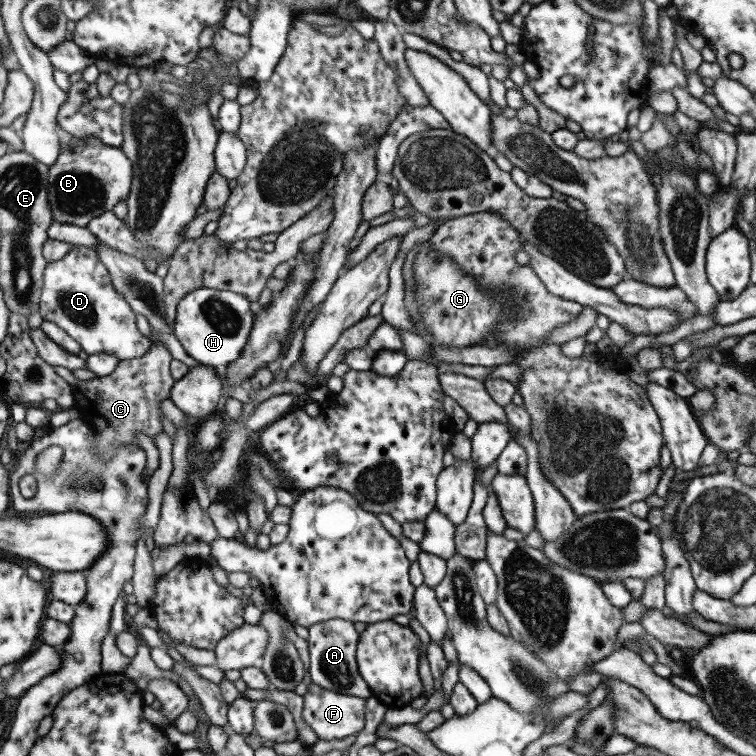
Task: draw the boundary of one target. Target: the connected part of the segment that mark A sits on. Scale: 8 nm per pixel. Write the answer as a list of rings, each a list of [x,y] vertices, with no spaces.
[[[332,619],[312,624],[308,628],[307,646],[309,656],[310,682],[341,694],[358,696],[366,699],[370,696],[369,686],[359,676],[355,651],[359,633],[356,632],[353,623],[342,620]]]

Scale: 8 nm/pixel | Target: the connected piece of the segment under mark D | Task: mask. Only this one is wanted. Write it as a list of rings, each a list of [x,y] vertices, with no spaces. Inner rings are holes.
[[[78,244],[71,245],[63,257],[46,264],[42,277],[43,288],[39,293],[38,304],[38,312],[42,320],[59,326],[63,332],[75,339],[83,352],[88,355],[105,352],[120,361],[139,358],[152,345],[150,339],[137,331],[133,310],[123,300],[123,296],[119,292],[115,292],[111,286],[107,270],[104,264],[101,264],[99,256],[95,254],[93,248]]]

